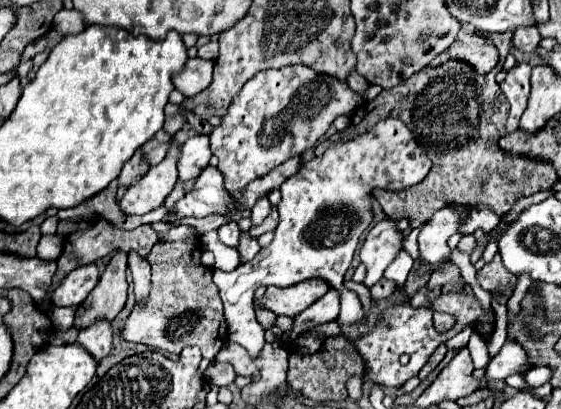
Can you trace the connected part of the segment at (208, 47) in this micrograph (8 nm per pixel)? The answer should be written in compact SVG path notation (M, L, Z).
M211 39L209 43L205 43L203 47L199 47L199 57L203 57L203 59L211 59L211 61L215 61L217 59L217 51L219 51L219 45L217 45L217 41L215 39Z

